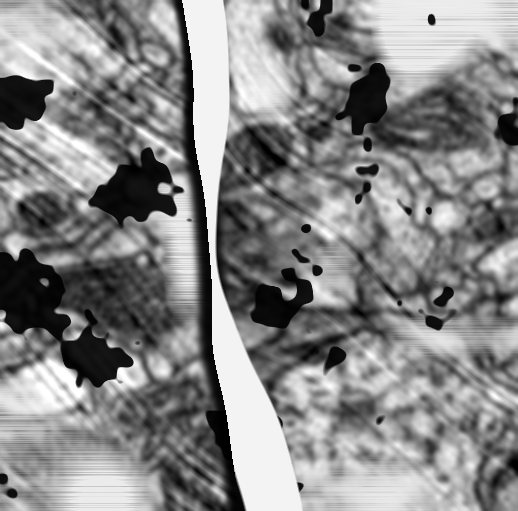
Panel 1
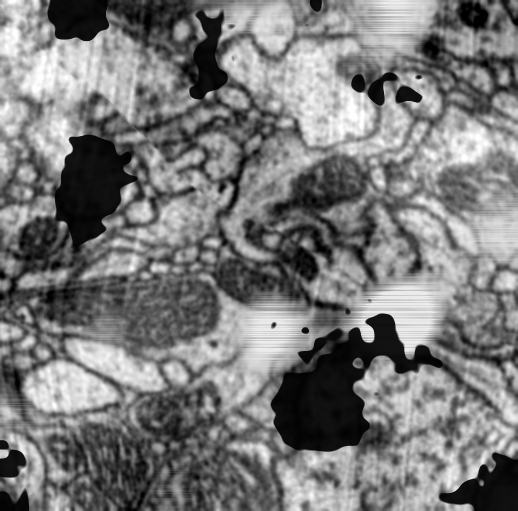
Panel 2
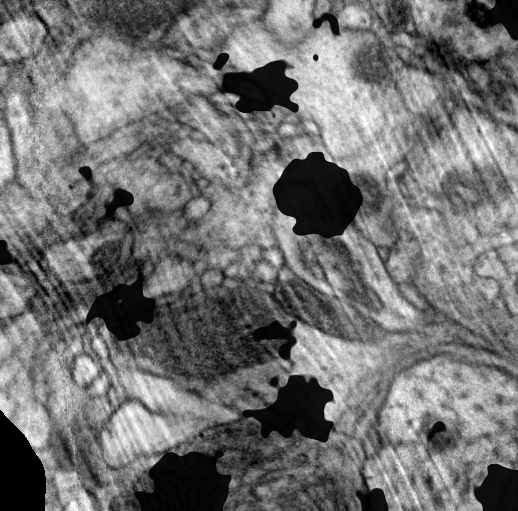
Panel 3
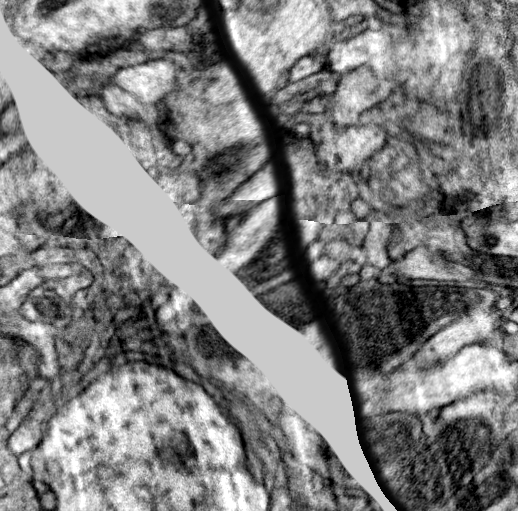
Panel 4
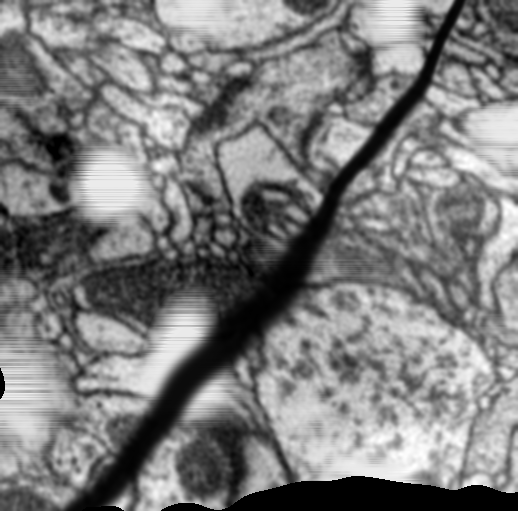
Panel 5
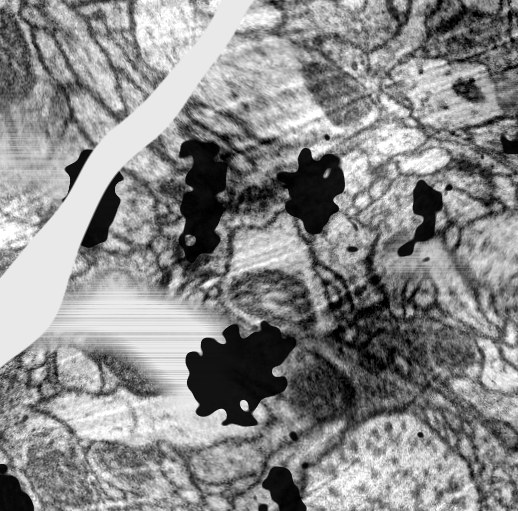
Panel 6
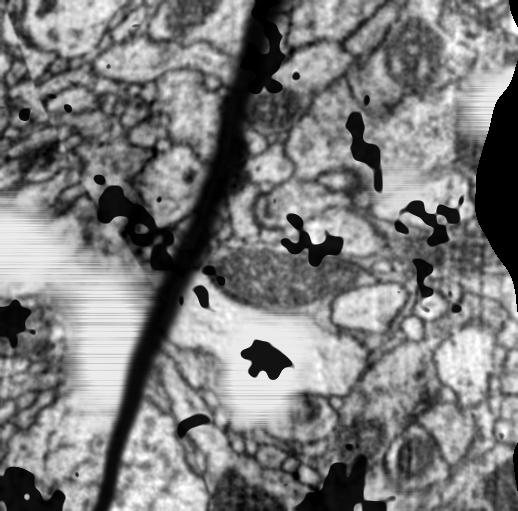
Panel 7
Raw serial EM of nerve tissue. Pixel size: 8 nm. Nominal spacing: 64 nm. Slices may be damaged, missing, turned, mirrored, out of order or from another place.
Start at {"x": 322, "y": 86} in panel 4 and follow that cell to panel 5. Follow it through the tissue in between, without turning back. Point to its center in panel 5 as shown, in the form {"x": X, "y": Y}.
{"x": 171, "y": 65}

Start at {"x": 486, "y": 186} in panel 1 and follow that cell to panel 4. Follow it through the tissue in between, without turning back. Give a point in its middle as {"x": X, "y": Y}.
{"x": 52, "y": 272}

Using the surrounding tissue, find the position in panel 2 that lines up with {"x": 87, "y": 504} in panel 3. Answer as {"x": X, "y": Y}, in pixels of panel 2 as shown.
{"x": 21, "y": 444}

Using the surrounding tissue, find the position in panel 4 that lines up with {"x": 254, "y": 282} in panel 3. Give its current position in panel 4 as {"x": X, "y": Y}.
{"x": 329, "y": 281}

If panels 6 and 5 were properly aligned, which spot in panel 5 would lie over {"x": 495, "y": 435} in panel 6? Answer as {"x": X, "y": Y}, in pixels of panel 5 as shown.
{"x": 506, "y": 312}

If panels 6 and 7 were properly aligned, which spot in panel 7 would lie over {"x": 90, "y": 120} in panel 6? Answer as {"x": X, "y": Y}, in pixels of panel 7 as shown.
{"x": 318, "y": 74}

